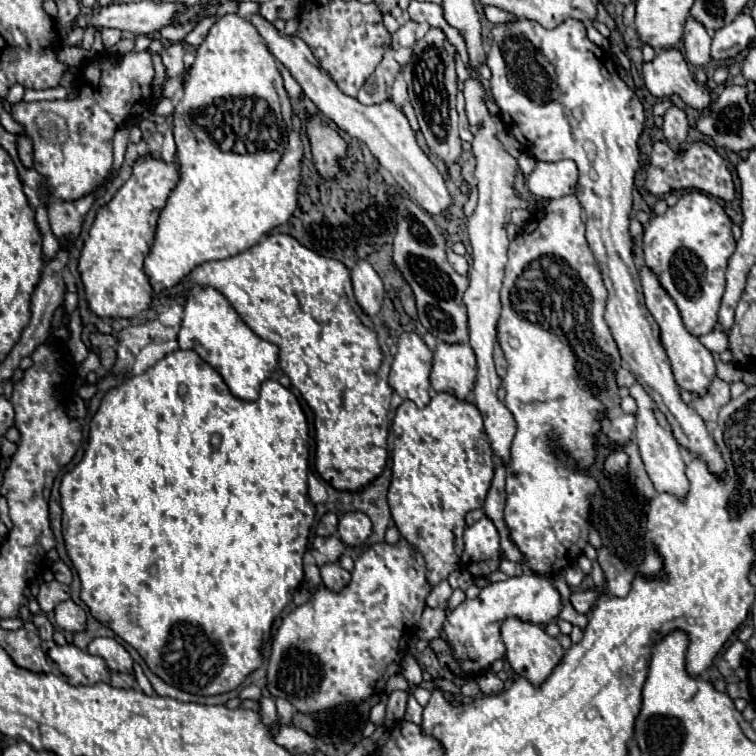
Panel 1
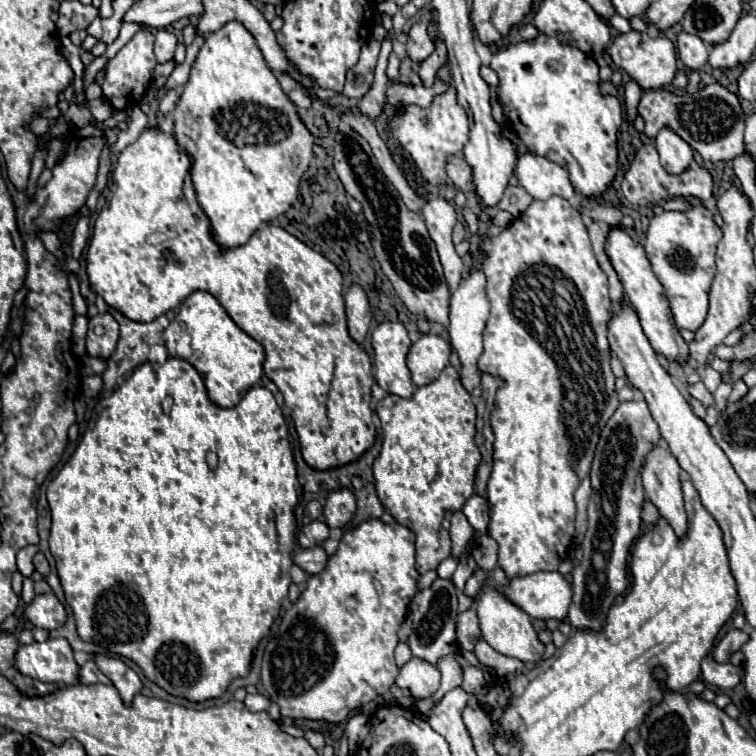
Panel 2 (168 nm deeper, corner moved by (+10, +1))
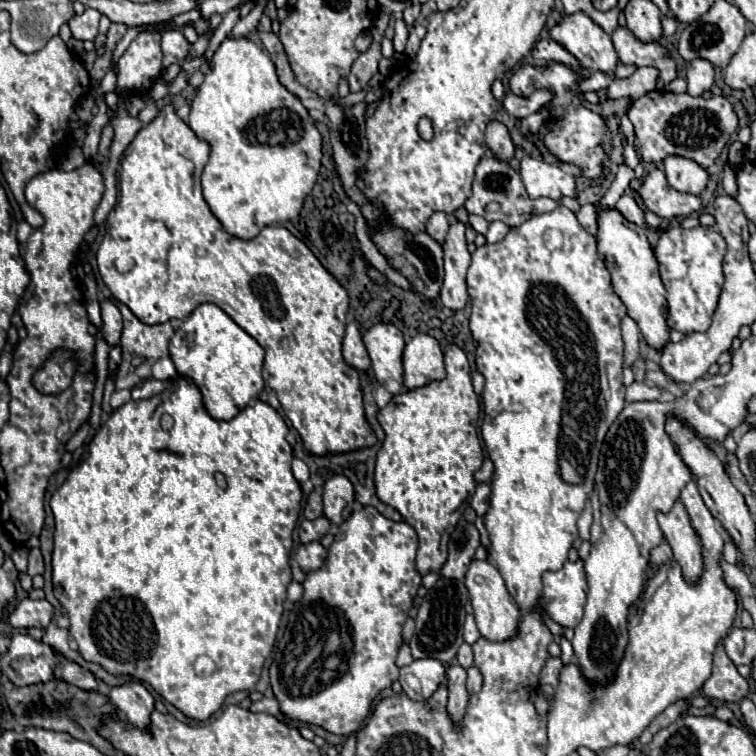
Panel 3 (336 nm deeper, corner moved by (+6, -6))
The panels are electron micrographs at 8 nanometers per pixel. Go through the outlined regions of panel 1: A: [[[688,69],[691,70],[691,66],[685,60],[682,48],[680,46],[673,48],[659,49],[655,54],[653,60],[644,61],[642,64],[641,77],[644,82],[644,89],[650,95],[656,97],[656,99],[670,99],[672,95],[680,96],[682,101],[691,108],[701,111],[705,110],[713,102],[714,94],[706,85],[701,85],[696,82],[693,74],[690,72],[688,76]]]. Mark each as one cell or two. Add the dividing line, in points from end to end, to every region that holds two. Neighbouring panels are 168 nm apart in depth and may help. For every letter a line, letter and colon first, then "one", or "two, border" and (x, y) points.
A: one

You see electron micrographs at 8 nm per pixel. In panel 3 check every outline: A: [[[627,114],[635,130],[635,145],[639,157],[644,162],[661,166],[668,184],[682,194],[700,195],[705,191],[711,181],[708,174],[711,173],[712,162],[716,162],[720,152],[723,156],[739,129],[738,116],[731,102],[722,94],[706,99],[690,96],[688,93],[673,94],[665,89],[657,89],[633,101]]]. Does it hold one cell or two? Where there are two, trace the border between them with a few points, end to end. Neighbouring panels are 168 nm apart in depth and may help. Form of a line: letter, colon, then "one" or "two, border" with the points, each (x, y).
A: two, border (661, 166), (662, 161), (668, 155), (679, 155), (692, 159), (703, 168), (709, 170)

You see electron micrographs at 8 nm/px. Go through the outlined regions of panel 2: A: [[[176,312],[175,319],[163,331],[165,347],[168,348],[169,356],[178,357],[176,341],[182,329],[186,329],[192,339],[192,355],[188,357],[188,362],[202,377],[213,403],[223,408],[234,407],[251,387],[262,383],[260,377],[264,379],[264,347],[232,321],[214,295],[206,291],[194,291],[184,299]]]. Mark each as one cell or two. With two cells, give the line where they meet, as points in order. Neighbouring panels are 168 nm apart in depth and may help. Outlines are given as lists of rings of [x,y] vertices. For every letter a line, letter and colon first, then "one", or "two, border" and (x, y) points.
A: one

